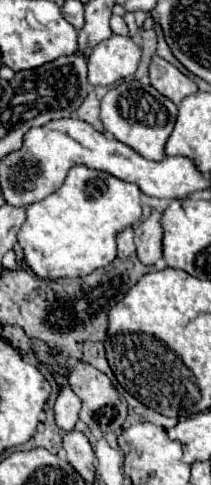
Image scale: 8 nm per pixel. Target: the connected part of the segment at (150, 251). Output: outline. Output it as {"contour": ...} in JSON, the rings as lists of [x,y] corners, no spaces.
{"contour":[[[153,210],[151,216],[135,228],[135,246],[137,256],[143,264],[155,264],[163,258],[163,228],[161,228],[163,212]]]}

